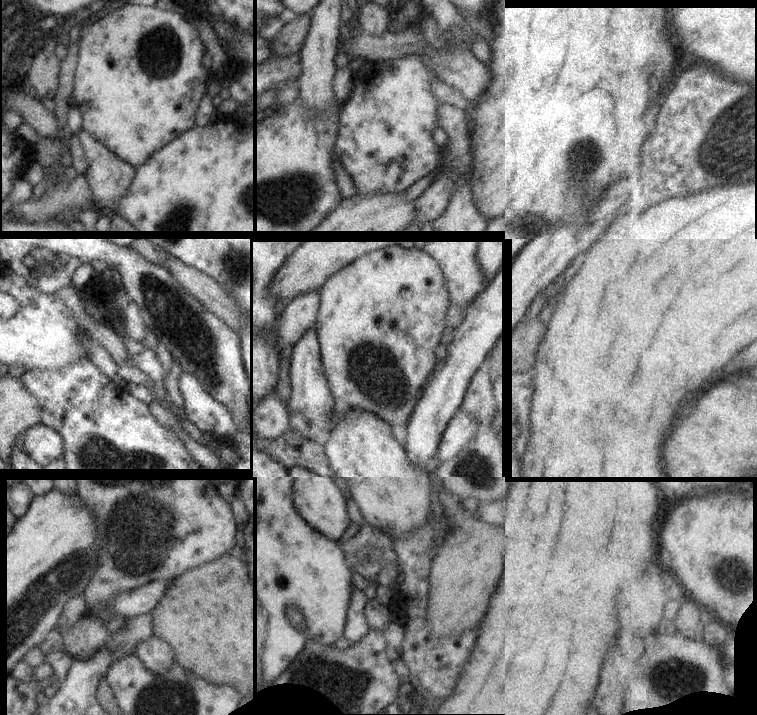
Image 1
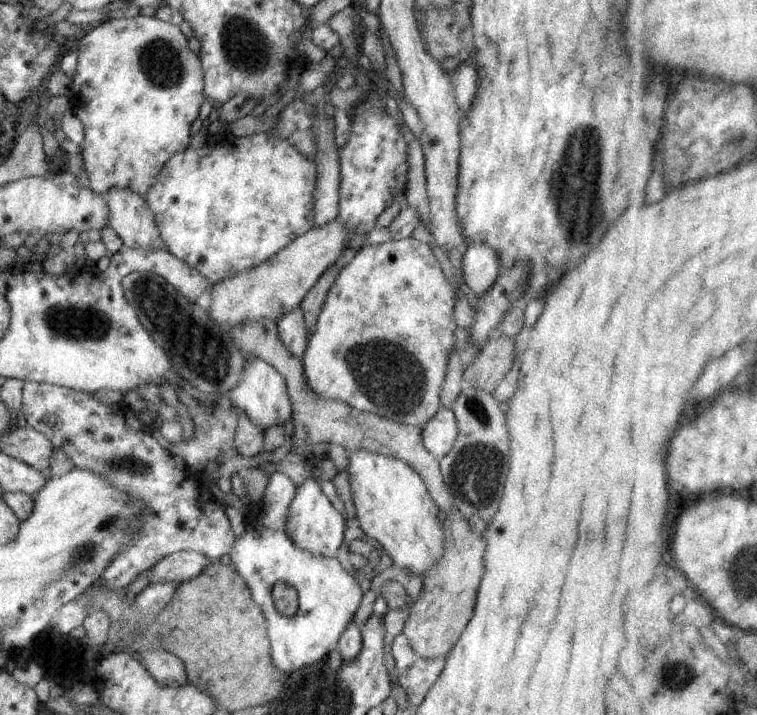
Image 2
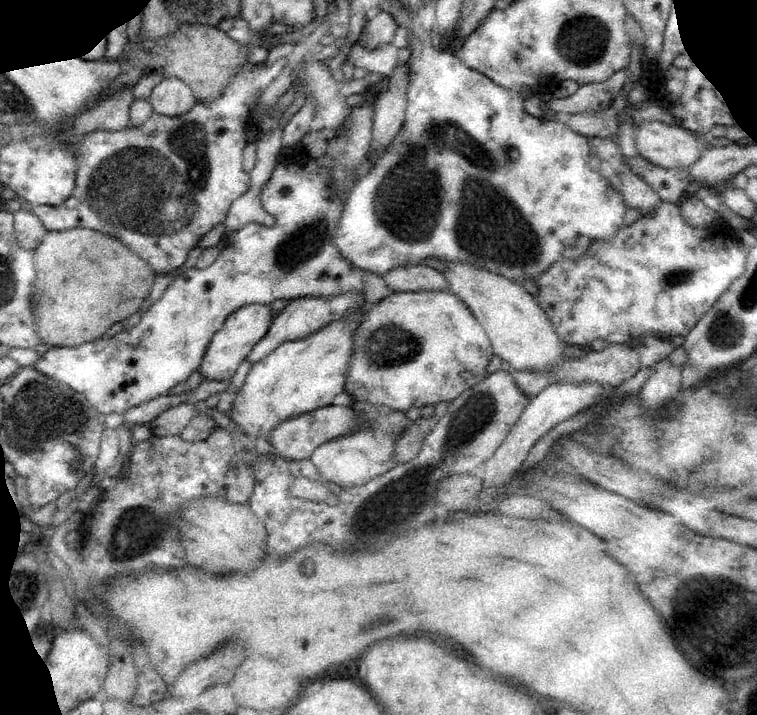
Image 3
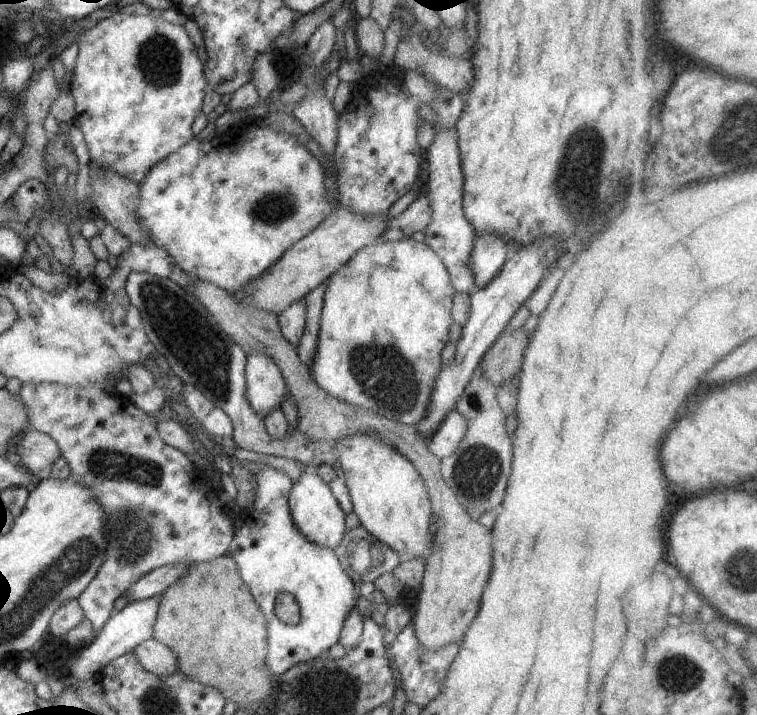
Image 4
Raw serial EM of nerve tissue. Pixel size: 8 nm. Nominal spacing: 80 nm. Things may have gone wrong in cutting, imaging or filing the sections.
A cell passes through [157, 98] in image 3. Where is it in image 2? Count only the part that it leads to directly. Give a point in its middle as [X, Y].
[23, 443]

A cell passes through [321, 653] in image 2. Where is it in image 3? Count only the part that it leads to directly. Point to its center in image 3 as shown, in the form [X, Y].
[293, 255]

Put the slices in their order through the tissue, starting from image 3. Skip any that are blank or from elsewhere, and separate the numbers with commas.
3, 1, 4, 2

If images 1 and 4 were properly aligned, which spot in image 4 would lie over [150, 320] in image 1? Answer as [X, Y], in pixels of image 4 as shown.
[153, 329]

